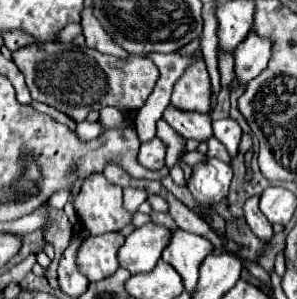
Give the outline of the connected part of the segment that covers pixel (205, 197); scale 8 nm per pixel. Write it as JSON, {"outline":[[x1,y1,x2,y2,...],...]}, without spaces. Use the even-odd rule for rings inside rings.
{"outline":[[207,159,195,165,187,187,199,205,211,207,227,197,231,177,233,171,229,163,223,163,219,159]]}

